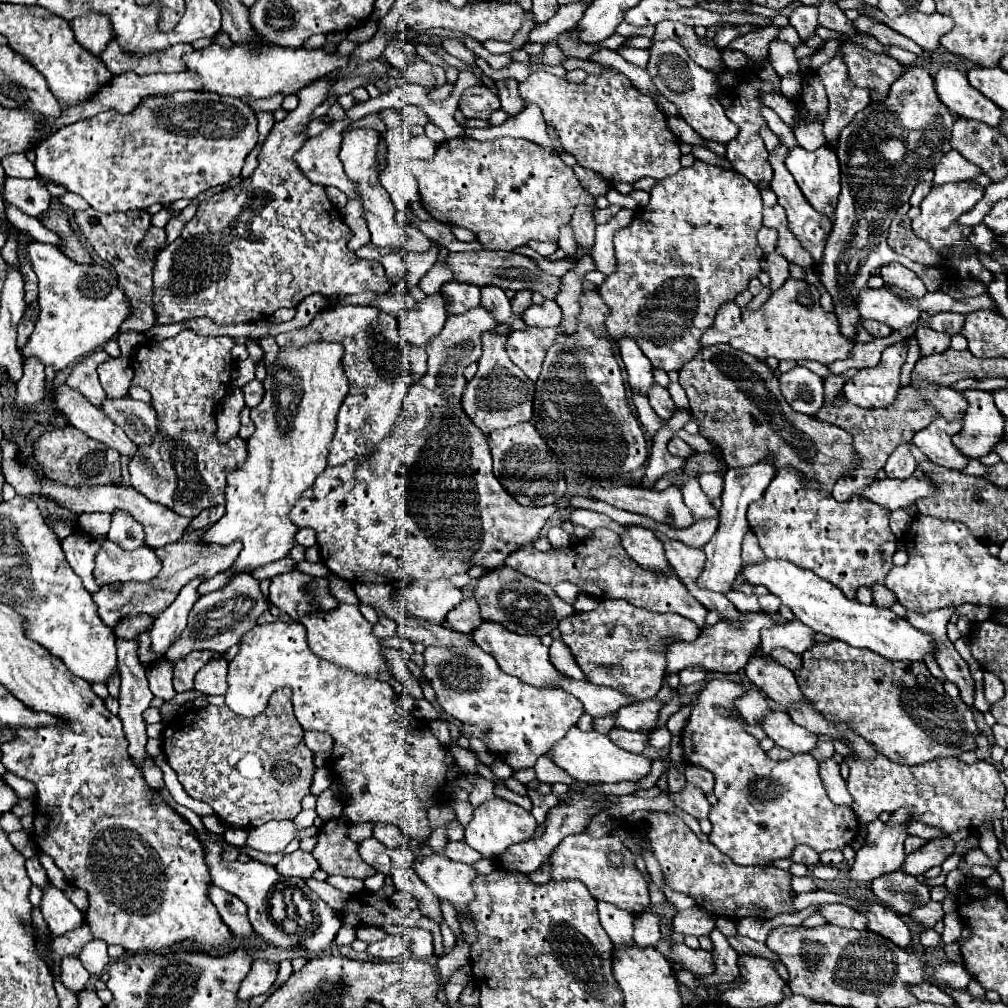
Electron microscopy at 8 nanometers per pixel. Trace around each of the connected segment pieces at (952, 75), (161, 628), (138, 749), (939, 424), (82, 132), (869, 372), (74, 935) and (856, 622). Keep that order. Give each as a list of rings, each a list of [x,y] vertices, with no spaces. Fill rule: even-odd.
[[[940,69],[934,77],[936,91],[942,99],[942,103],[956,115],[982,121],[990,127],[998,127],[1004,111],[994,105],[990,99],[986,99],[978,89],[970,87],[964,73],[956,69]]]
[[[194,577],[188,585],[184,585],[178,593],[178,597],[172,601],[168,609],[158,613],[154,619],[154,627],[150,629],[152,637],[152,651],[158,655],[166,653],[166,647],[170,647],[172,639],[178,639],[178,635],[186,627],[186,617],[192,609],[192,605],[198,601],[198,587],[204,583],[204,577]]]
[[[116,640],[116,651],[118,660],[118,673],[120,676],[120,721],[122,721],[122,729],[124,735],[128,739],[128,753],[132,755],[134,763],[142,763],[142,757],[146,757],[146,723],[142,719],[142,711],[148,709],[150,701],[152,701],[152,691],[148,689],[148,679],[146,679],[146,669],[142,667],[142,663],[138,661],[138,643],[136,641],[120,641]]]
[[[936,417],[928,427],[918,431],[912,443],[932,461],[946,469],[964,471],[968,459],[954,447],[952,437],[962,429],[962,419],[946,421],[944,417]]]
[[[180,91],[162,99],[146,99],[146,103],[142,103],[134,115],[104,111],[94,119],[58,129],[54,135],[50,135],[50,139],[44,139],[34,149],[34,169],[42,179],[64,185],[70,193],[80,195],[100,213],[148,209],[154,203],[168,207],[178,199],[194,199],[208,187],[216,187],[238,177],[244,167],[244,159],[256,147],[256,143],[256,115],[248,103],[204,91]]]
[[[906,343],[884,349],[882,361],[872,369],[860,369],[846,385],[844,395],[858,407],[886,407],[900,389],[900,371],[906,361]]]
[[[82,923],[80,927],[76,927],[76,929],[72,929],[64,935],[58,935],[58,937],[50,935],[46,941],[38,937],[38,931],[36,931],[34,925],[32,925],[32,933],[36,937],[36,951],[48,963],[48,969],[50,969],[52,977],[60,977],[60,973],[62,973],[60,961],[64,957],[78,957],[82,947],[94,939],[86,923]],[[48,953],[52,955],[52,963],[48,959]]]
[[[766,559],[760,565],[744,565],[746,579],[754,585],[764,585],[768,591],[782,599],[786,607],[792,609],[798,621],[802,621],[812,631],[824,633],[832,639],[842,639],[852,647],[870,649],[890,661],[924,661],[926,655],[934,657],[936,643],[930,635],[912,627],[906,619],[896,617],[890,609],[880,609],[876,605],[862,605],[856,599],[850,601],[832,583],[816,577],[812,571],[800,569],[790,561]]]

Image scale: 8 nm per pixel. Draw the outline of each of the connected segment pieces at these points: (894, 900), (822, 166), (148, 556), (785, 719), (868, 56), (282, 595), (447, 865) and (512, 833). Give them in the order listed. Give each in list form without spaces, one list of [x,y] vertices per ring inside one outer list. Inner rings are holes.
[[[894,871],[878,877],[872,883],[872,891],[880,901],[884,901],[888,907],[892,907],[898,915],[906,915],[916,907],[922,907],[926,901],[930,901],[930,891],[926,885],[918,883],[916,877]]]
[[[796,147],[788,153],[784,163],[808,203],[816,211],[832,217],[840,195],[840,165],[836,153],[828,147],[820,147],[816,151]]]
[[[106,539],[96,553],[94,579],[100,587],[116,581],[148,583],[158,575],[160,567],[162,567],[160,559],[148,545],[142,545],[134,551],[126,551]]]
[[[772,711],[770,715],[762,717],[760,727],[776,747],[788,749],[792,753],[810,753],[818,741],[816,735],[810,735],[810,731],[798,727],[786,711]]]
[[[850,39],[840,41],[840,57],[848,65],[850,81],[870,91],[870,103],[880,103],[888,97],[890,85],[902,75],[904,67],[886,55],[876,55]]]
[[[298,571],[270,579],[270,603],[292,619],[308,615],[314,609],[328,611],[338,605],[338,601],[328,593],[328,581],[324,577],[310,577]]]
[[[442,855],[416,859],[414,871],[438,899],[448,899],[454,907],[462,907],[462,931],[466,933],[466,941],[472,945],[476,939],[476,931],[472,919],[466,915],[466,903],[474,899],[470,883],[476,877],[476,871],[466,863],[450,861]]]
[[[490,799],[490,801],[484,801],[480,807],[476,807],[472,821],[465,828],[464,840],[468,845],[472,845],[472,849],[480,851],[486,859],[494,859],[510,845],[530,841],[536,833],[536,827],[538,823],[530,811],[504,799]]]

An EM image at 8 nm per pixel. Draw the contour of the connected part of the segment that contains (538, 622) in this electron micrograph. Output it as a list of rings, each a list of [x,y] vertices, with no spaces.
[[[510,567],[486,571],[478,579],[474,599],[480,605],[480,615],[484,621],[502,623],[508,631],[514,631],[518,635],[550,635],[564,617],[574,613],[574,607],[564,603],[550,585],[526,579],[522,573],[514,573]]]

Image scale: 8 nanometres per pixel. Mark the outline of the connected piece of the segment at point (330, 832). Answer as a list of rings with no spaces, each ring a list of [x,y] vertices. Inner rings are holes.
[[[330,819],[318,833],[318,843],[314,847],[314,857],[328,875],[358,877],[366,879],[376,871],[358,859],[356,843],[346,837],[350,823],[344,819]]]

